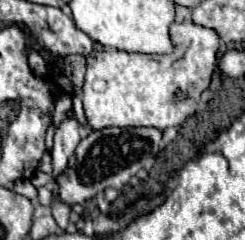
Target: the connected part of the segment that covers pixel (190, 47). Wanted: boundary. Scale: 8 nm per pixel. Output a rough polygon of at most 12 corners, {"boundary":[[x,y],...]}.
{"boundary":[[174,22],[166,56],[86,58],[86,128],[178,128],[220,38]]}

